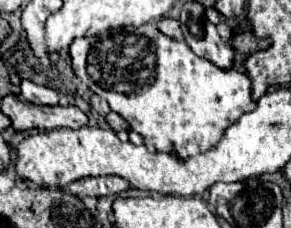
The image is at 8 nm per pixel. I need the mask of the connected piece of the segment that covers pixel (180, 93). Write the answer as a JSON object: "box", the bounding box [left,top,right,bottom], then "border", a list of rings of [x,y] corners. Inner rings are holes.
{"box":[71,23,255,159],"border":[[[153,23],[141,25],[141,27],[137,27],[137,29],[135,29],[135,27],[121,27],[121,29],[109,29],[109,31],[101,33],[101,35],[93,35],[93,37],[77,37],[77,39],[71,43],[71,59],[73,59],[73,71],[75,71],[75,75],[77,75],[93,93],[97,93],[99,97],[107,99],[111,111],[119,113],[119,115],[131,125],[133,131],[137,131],[137,133],[143,135],[145,145],[149,147],[149,151],[171,151],[171,147],[175,147],[177,155],[183,157],[183,159],[187,159],[187,157],[191,157],[191,155],[197,155],[197,153],[203,153],[203,151],[215,147],[217,141],[221,139],[223,131],[225,131],[229,125],[233,125],[243,113],[255,109],[255,101],[251,99],[251,79],[249,79],[245,73],[239,73],[239,71],[235,71],[235,69],[221,71],[221,69],[215,67],[211,61],[197,57],[197,55],[189,49],[189,45],[187,45],[185,41],[175,41],[175,39],[169,39],[167,35],[163,35]]]}

